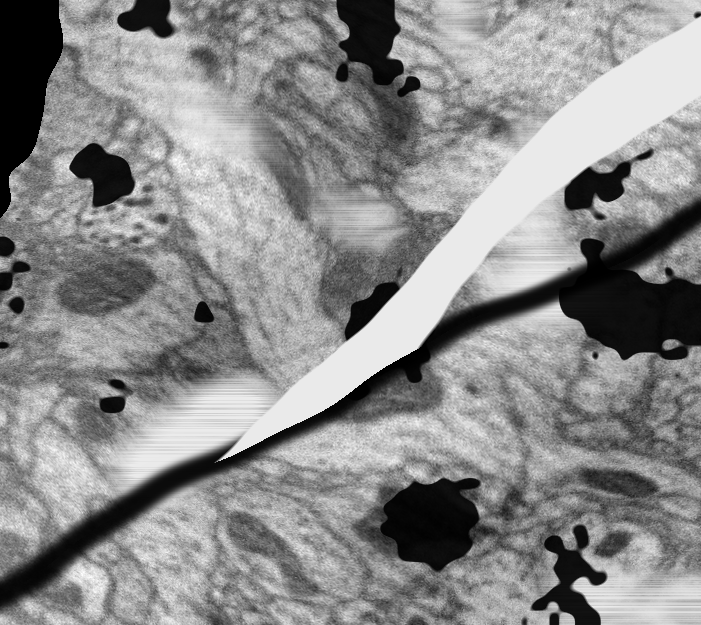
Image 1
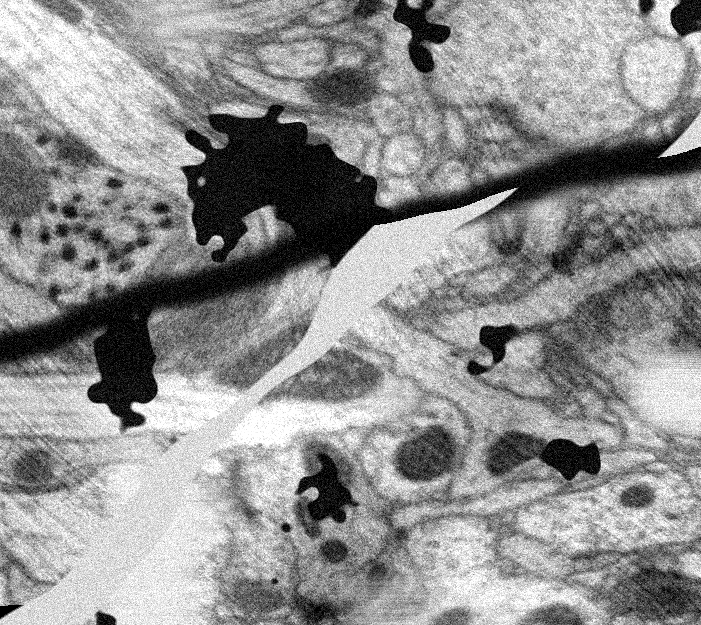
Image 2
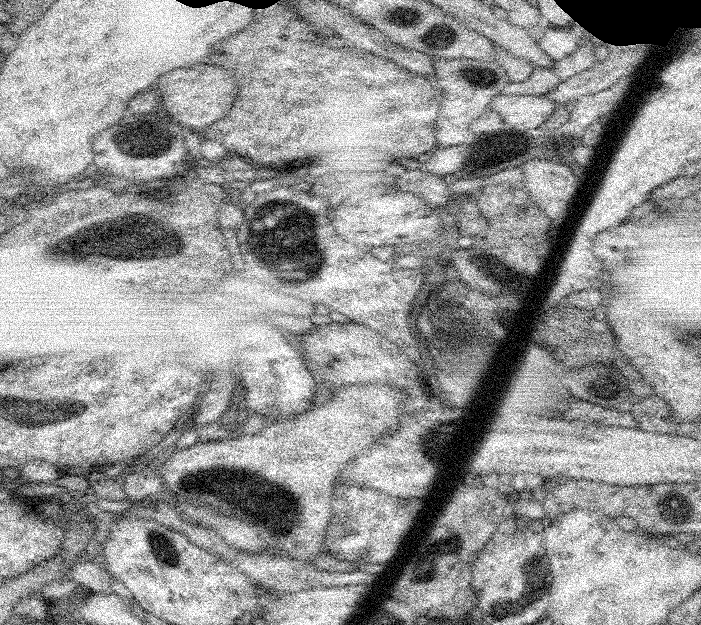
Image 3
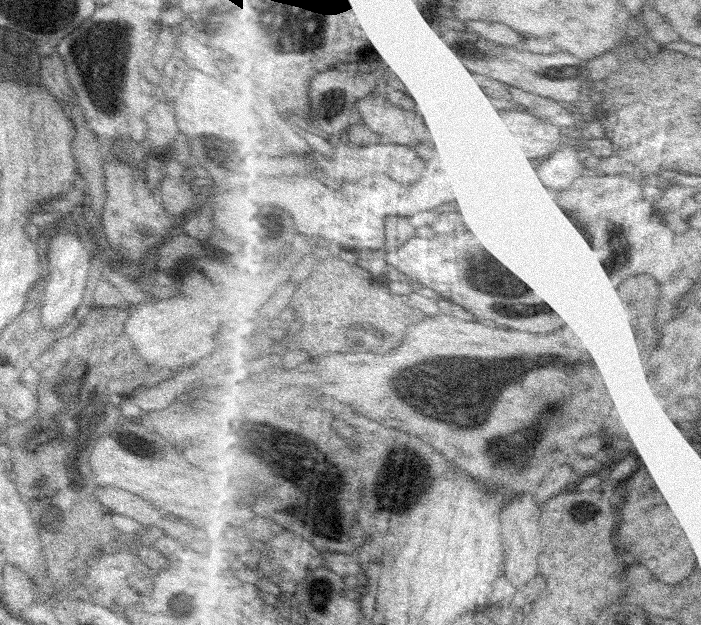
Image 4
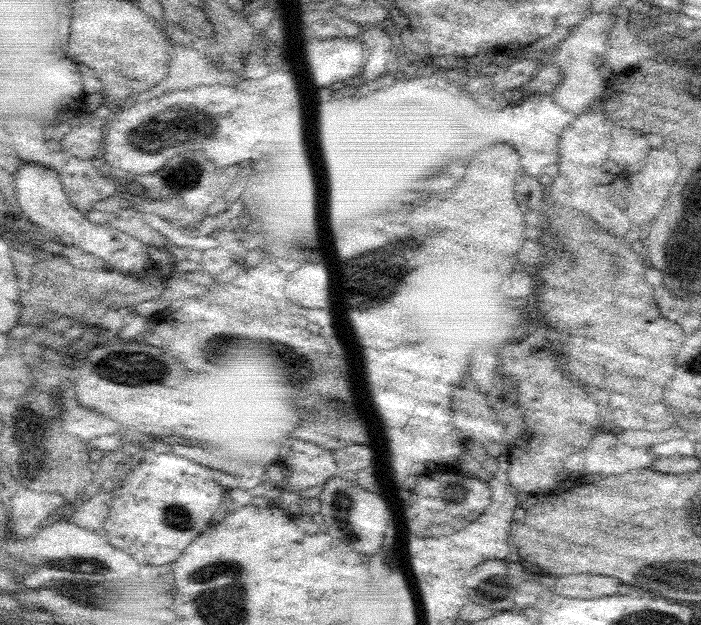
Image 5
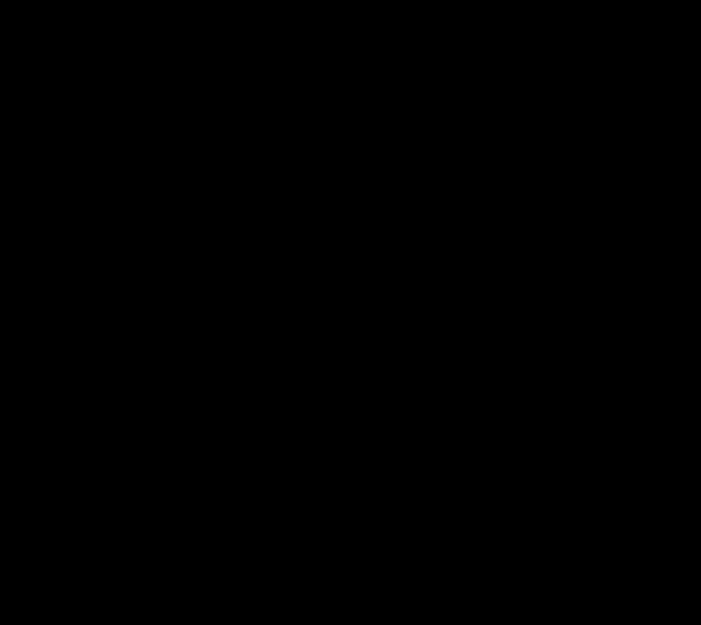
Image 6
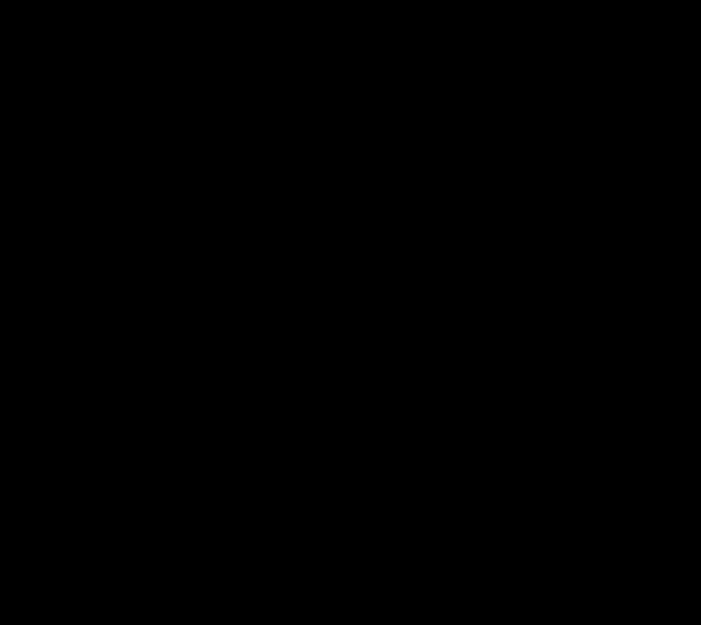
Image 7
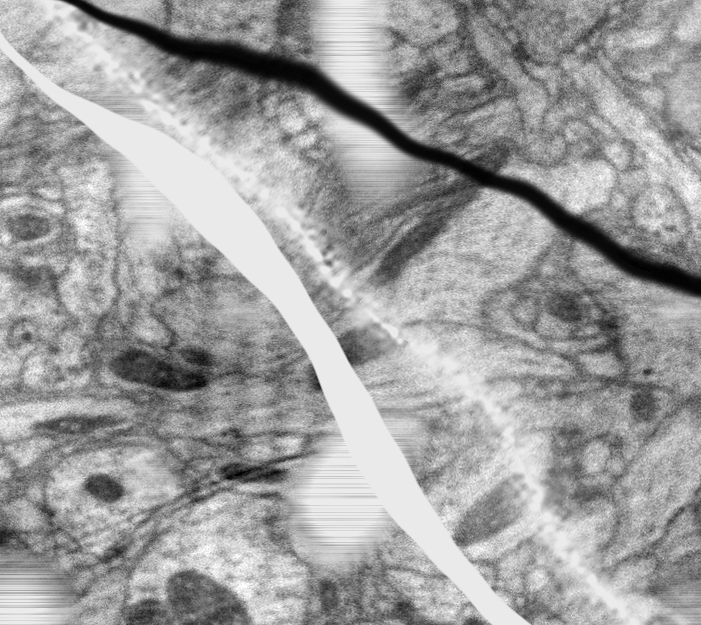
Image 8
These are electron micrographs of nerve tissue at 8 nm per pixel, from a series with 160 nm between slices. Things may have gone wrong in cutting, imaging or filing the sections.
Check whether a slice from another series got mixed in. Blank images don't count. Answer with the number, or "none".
none

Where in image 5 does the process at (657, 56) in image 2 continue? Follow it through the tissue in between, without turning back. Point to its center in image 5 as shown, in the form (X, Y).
(120, 43)

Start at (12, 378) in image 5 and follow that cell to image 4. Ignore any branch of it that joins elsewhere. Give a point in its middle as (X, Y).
(20, 343)

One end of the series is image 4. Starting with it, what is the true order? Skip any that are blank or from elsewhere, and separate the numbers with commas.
4, 5, 8, 1, 3, 2

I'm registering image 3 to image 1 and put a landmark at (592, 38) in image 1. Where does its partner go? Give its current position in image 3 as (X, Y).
(266, 95)

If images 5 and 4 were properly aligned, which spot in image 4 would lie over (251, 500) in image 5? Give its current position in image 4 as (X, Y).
(237, 571)

